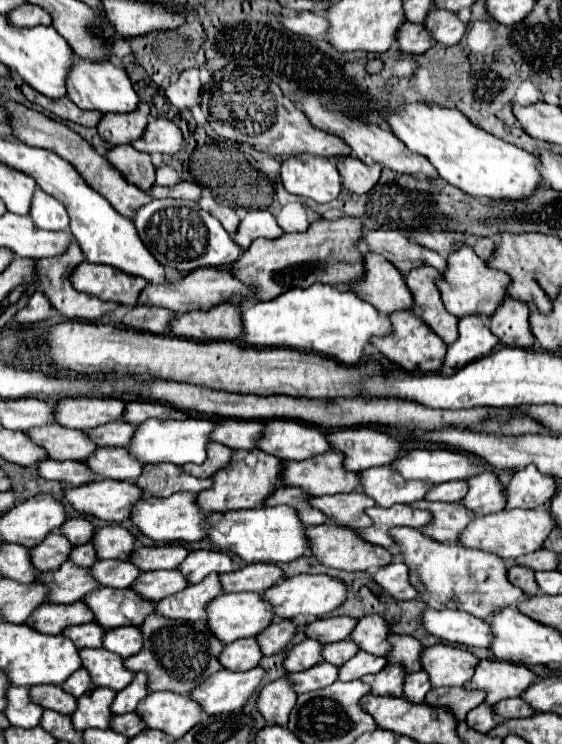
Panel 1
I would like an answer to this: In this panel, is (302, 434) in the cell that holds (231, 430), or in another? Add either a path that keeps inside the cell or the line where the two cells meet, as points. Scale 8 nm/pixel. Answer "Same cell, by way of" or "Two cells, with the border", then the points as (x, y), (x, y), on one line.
Two cells, with the border (258, 448), (258, 442), (260, 441), (260, 438), (263, 437), (264, 430), (266, 429), (266, 425), (263, 422)

